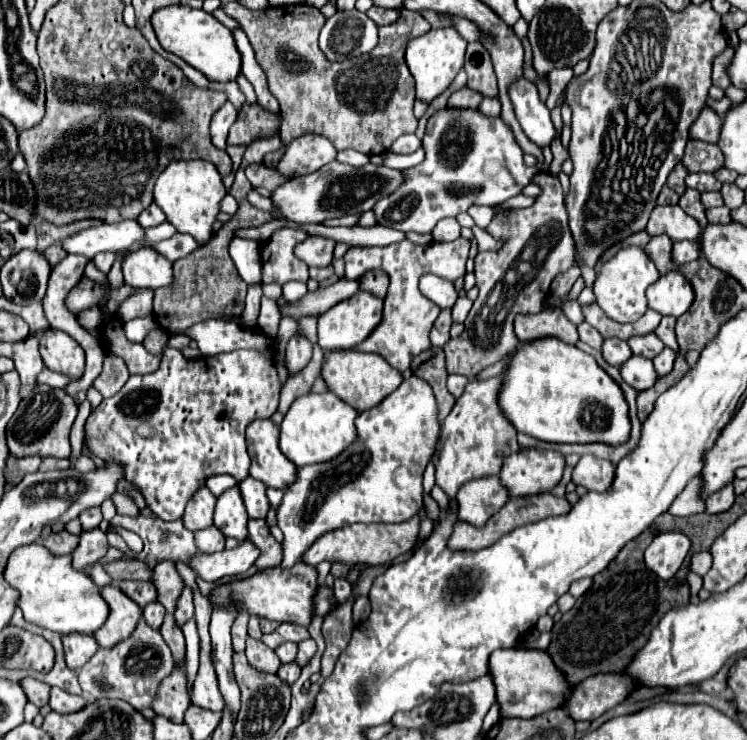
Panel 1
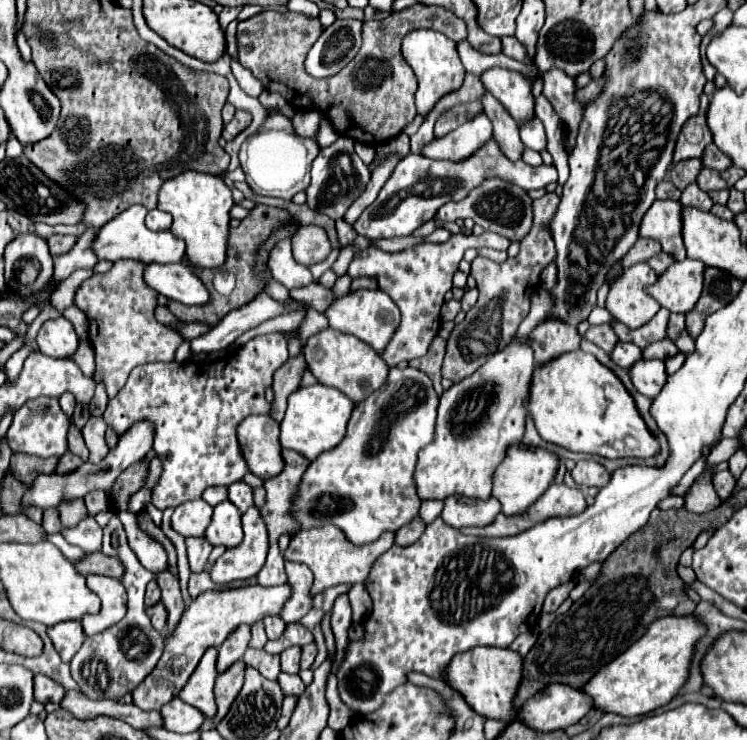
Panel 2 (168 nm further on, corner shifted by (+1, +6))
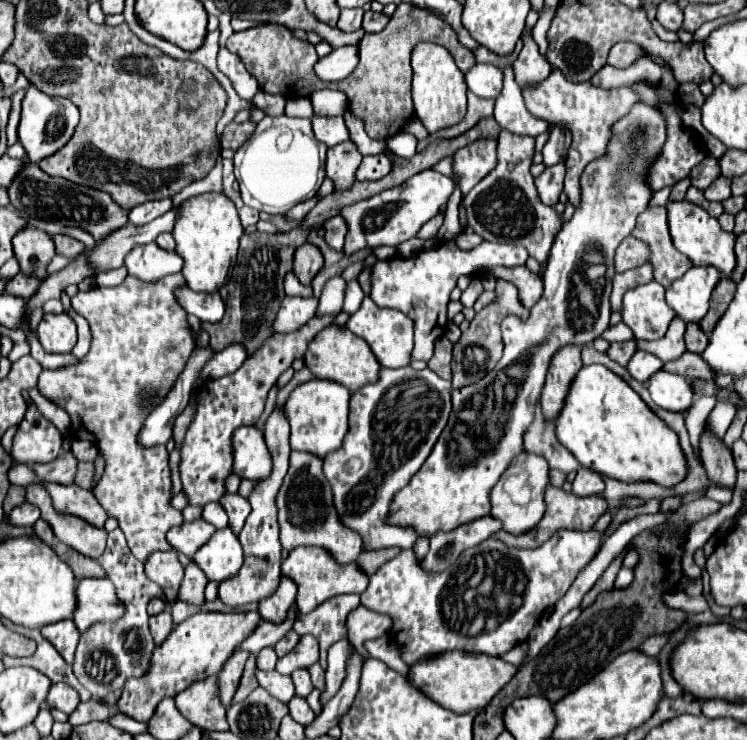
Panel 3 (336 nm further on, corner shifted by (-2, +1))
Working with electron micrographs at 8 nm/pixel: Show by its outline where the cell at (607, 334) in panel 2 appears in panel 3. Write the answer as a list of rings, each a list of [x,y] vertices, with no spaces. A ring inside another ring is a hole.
[[[624,341],[624,343],[612,343],[606,353],[608,353],[608,357],[610,357],[612,361],[616,361],[616,363],[622,365],[622,367],[626,367],[626,363],[628,363],[628,359],[634,355],[634,351],[636,351],[636,343]]]

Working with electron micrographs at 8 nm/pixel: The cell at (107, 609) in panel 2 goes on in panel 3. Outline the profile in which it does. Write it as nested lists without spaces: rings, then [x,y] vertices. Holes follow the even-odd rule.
[[[84,579],[78,583],[76,595],[80,609],[76,609],[74,623],[82,633],[96,623],[114,623],[126,613],[110,579]]]

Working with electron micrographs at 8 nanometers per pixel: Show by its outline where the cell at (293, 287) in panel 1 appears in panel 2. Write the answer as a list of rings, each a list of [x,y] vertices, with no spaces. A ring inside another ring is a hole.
[[[313,282],[313,284],[305,286],[305,288],[291,290],[291,298],[297,298],[297,302],[306,303],[321,313],[324,313],[337,300],[337,296],[333,294],[332,289],[323,288],[317,282]]]

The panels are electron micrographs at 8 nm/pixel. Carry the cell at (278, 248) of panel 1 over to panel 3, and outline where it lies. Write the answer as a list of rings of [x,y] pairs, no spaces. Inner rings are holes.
[[[288,271],[288,275],[284,277],[284,289],[286,289],[286,295],[312,297],[312,287],[310,285],[302,285],[300,279],[294,275],[294,271]]]

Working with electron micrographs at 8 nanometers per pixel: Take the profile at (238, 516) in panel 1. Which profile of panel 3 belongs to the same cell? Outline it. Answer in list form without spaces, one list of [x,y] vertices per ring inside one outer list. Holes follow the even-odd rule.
[[[228,525],[224,529],[218,529],[192,559],[210,581],[220,583],[236,575],[236,571],[242,567],[242,545]]]

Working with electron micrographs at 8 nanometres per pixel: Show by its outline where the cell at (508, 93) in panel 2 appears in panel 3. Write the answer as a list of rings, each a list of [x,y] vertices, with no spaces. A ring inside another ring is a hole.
[[[476,63],[466,73],[466,85],[468,89],[484,99],[496,99],[502,91],[502,69],[490,65],[490,63]]]

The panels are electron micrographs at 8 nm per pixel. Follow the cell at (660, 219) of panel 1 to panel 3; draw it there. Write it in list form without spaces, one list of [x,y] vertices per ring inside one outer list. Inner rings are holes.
[[[648,207],[638,215],[636,229],[632,235],[650,245],[650,263],[654,269],[654,279],[668,287],[672,281],[680,279],[684,271],[692,267],[690,259],[676,251],[668,231],[668,211],[666,207]]]

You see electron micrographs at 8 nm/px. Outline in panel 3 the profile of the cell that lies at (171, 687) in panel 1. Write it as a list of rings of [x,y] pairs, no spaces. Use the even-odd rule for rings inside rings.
[[[200,611],[188,617],[184,623],[172,629],[172,633],[162,645],[156,647],[148,675],[144,675],[144,679],[128,679],[128,683],[122,689],[122,697],[118,699],[118,709],[136,721],[148,721],[164,697],[176,697],[192,683],[208,675],[216,675],[220,667],[226,663],[228,655],[232,655],[232,651],[240,647],[240,643],[256,629],[258,623],[260,623],[258,611],[246,613]]]

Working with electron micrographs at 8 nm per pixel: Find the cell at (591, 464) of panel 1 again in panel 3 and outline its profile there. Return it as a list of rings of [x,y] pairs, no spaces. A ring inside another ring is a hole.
[[[578,469],[576,479],[572,481],[572,493],[576,495],[602,495],[604,493],[604,481],[602,475],[592,469]]]

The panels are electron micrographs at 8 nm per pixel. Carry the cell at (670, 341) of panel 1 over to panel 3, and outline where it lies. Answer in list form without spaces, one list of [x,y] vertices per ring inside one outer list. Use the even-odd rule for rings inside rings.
[[[688,323],[688,325],[686,325],[684,341],[686,341],[686,349],[692,351],[692,353],[700,353],[700,351],[704,351],[704,347],[708,345],[708,337],[700,331],[698,323]]]

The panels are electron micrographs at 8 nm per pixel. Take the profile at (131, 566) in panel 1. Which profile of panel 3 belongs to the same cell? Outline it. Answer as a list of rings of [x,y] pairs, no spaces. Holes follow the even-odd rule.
[[[54,543],[52,547],[58,553],[58,557],[72,567],[72,571],[74,571],[74,575],[78,579],[86,579],[86,577],[96,577],[96,579],[98,577],[106,577],[104,567],[96,559],[90,559],[86,555],[80,555],[78,551],[74,551],[72,547],[68,547],[64,543]]]

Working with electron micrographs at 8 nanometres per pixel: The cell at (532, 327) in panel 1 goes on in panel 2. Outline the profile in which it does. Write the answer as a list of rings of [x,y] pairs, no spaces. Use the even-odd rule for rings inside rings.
[[[555,318],[543,320],[531,332],[531,346],[535,350],[537,366],[547,364],[553,358],[559,358],[561,354],[579,350],[579,342],[581,342],[581,336],[577,328]]]

